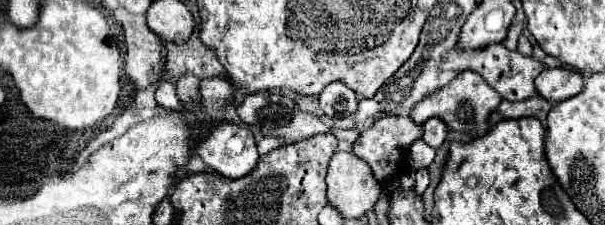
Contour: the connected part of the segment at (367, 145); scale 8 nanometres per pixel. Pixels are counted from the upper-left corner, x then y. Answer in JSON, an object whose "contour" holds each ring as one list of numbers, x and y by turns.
{"contour":[[385,116,381,120,377,120,373,124,373,128,369,128,367,132,363,132,357,142,353,144,353,152,363,158,365,162,369,162,375,178,379,182,391,180,395,176,399,176,405,170,405,156,403,150,411,146,413,140,417,140,421,136,421,126,417,126,411,118,403,118,403,116]]}

